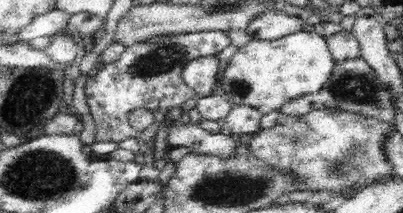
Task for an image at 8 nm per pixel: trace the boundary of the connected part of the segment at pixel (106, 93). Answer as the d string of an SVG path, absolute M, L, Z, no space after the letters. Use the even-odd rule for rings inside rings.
M201 31L178 34L158 42L135 43L125 47L119 59L105 64L90 77L84 86L86 103L96 124L97 143L120 143L136 138L144 145L150 143L162 127L167 112L195 97L194 91L183 80L183 65L196 58L216 56L230 45L228 32ZM142 107L154 113L154 123L144 131L136 131L129 123L129 113Z

